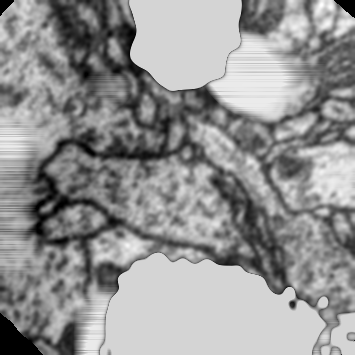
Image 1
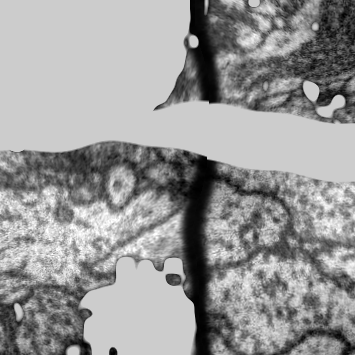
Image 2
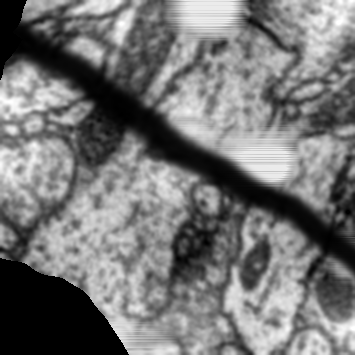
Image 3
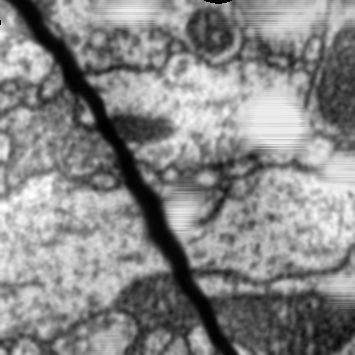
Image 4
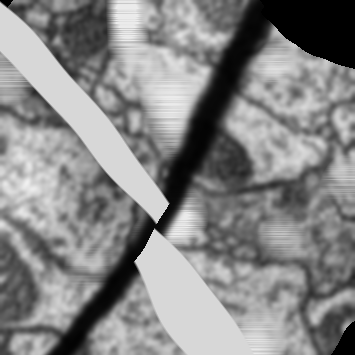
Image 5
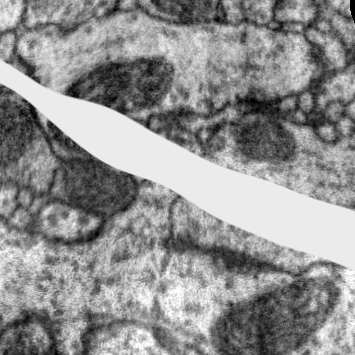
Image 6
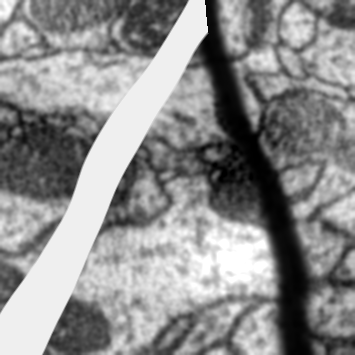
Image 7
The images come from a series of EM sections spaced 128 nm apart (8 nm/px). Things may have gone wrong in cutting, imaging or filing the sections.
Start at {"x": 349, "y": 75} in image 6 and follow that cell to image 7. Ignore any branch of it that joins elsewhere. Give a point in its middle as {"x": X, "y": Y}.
{"x": 0, "y": 116}

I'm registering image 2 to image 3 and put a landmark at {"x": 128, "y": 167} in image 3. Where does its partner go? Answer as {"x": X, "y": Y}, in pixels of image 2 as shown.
{"x": 101, "y": 262}

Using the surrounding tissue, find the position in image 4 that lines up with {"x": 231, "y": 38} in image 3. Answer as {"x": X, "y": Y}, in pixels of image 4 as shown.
{"x": 320, "y": 242}

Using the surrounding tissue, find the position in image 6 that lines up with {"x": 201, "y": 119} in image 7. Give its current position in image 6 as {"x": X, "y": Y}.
{"x": 184, "y": 79}

